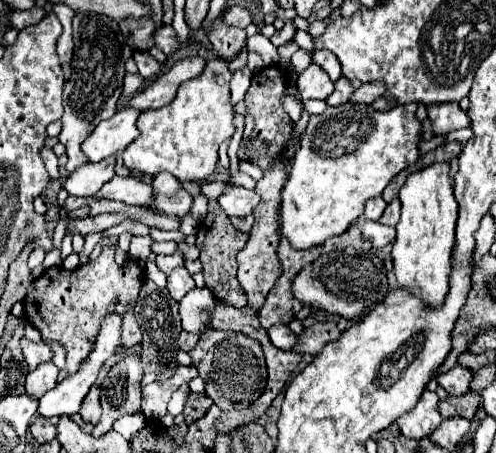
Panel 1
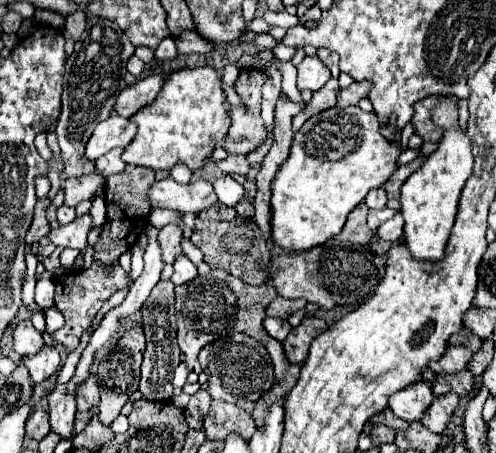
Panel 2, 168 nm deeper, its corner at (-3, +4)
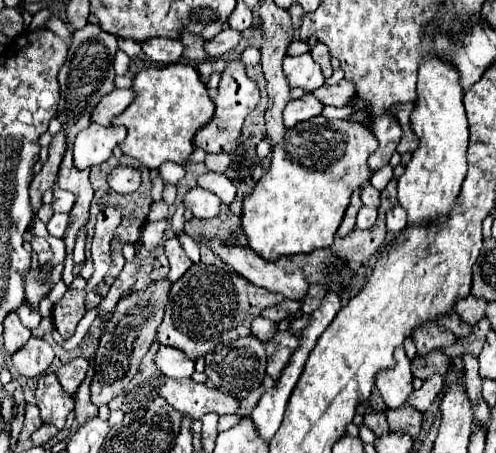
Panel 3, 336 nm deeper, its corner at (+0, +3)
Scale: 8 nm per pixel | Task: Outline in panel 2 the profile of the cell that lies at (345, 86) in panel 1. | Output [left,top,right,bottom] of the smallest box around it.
[292,79,340,133]

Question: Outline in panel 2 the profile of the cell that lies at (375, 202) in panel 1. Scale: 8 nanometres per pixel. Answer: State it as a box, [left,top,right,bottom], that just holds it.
[364,187,386,209]

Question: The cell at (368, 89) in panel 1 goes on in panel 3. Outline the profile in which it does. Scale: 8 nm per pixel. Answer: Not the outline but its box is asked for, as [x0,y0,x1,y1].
[313,80,355,106]

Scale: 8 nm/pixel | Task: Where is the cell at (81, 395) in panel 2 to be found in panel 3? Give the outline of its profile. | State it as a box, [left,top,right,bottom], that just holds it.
[55,358,89,394]

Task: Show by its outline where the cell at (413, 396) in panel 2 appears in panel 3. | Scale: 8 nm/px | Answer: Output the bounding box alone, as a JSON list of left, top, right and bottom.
[375,348,413,408]

